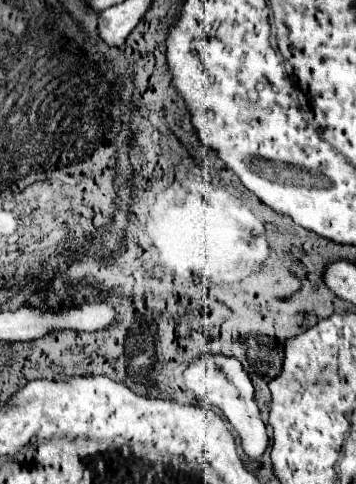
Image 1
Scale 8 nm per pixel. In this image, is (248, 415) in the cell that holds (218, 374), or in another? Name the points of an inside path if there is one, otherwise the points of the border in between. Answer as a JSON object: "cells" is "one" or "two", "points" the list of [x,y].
{"cells":"one","points":[[238,408]]}

